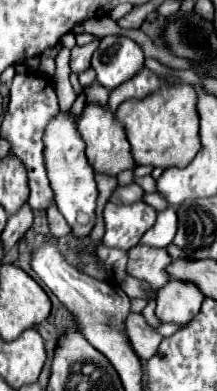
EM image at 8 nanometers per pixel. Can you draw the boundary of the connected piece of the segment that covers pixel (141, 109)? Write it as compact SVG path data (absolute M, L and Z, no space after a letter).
M162 84L146 98L130 98L116 110L116 118L126 126L126 136L132 146L136 164L150 164L154 168L184 168L200 148L198 136L198 94L190 84Z

